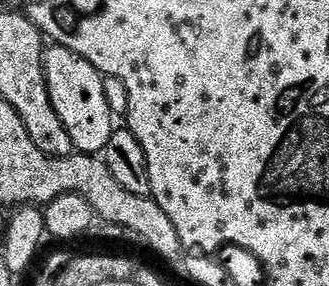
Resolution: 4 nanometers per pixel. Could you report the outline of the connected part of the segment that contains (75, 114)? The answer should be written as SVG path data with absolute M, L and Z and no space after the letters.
M50 45L42 56L46 84L52 105L72 137L75 152L97 156L108 145L108 137L116 129L116 117L108 109L108 97L104 97L104 76L84 57L72 53L67 47Z

